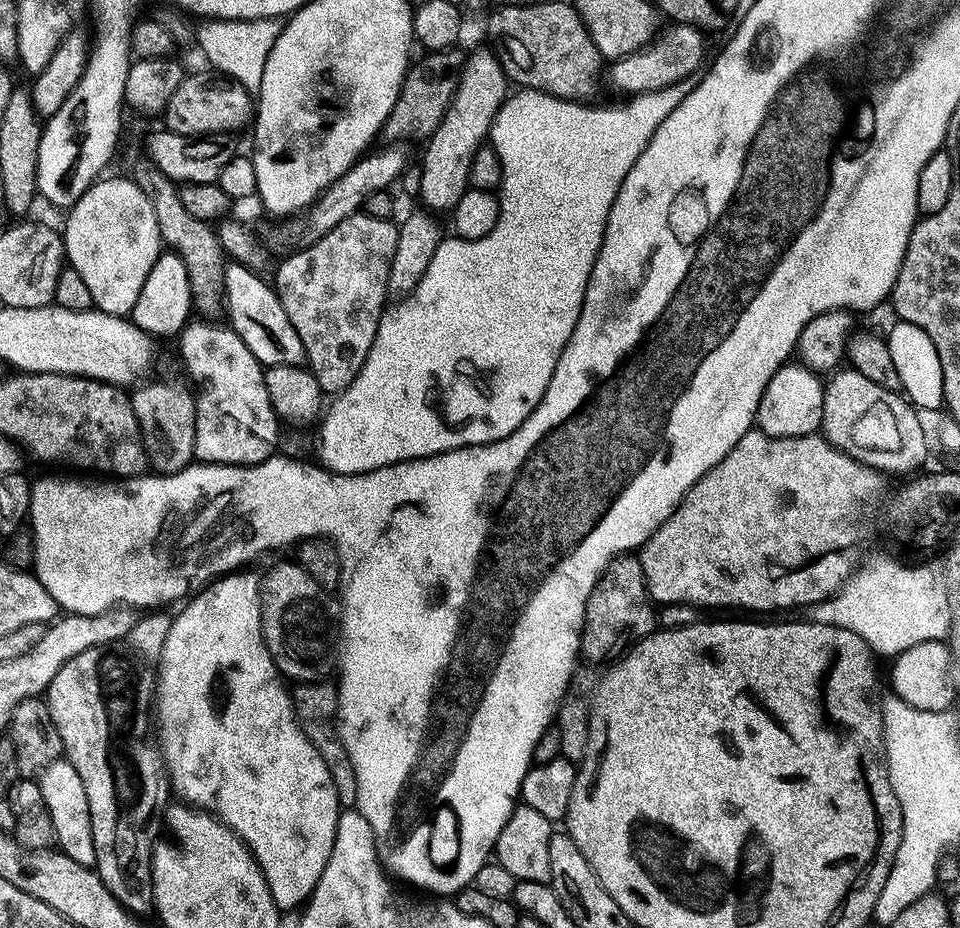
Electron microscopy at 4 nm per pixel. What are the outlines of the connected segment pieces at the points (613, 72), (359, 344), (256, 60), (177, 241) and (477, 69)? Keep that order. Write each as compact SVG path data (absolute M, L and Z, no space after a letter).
M677 23L670 27L672 28L655 37L649 46L615 61L609 67L610 80L614 87L628 92L627 94L649 92L680 83L695 75L692 73L699 68L706 54L703 31L691 24Z
M361 210L342 218L334 230L318 238L318 242L309 248L285 255L284 261L275 265L276 297L282 302L282 310L286 310L286 318L290 318L290 326L294 326L294 330L298 330L298 338L302 338L307 367L318 382L321 393L343 392L350 382L354 382L366 362L390 296L388 279L399 237L399 227L391 219L370 217Z
M208 18L201 21L196 40L209 64L221 75L238 81L249 93L257 93L261 86L262 70L266 58L283 28L281 19L217 20Z
M140 154L130 162L128 171L131 180L145 192L149 198L151 206L154 208L154 215L158 222L163 243L171 251L176 253L186 266L188 271L188 282L190 284L190 294L192 295L192 307L197 313L201 312L201 317L216 318L216 315L223 313L226 308L224 299L224 265L226 255L223 247L219 244L211 223L199 221L194 218L182 206L180 194L174 194L178 187L177 181L172 180L162 170L158 170L147 155Z
M484 46L465 59L456 93L452 96L452 105L436 131L428 137L428 149L424 152L424 161L419 165L422 170L419 199L424 200L425 209L450 210L458 202L458 198L462 198L462 194L468 191L468 175L474 162L474 154L489 139L492 121L509 92L510 81L491 47Z

